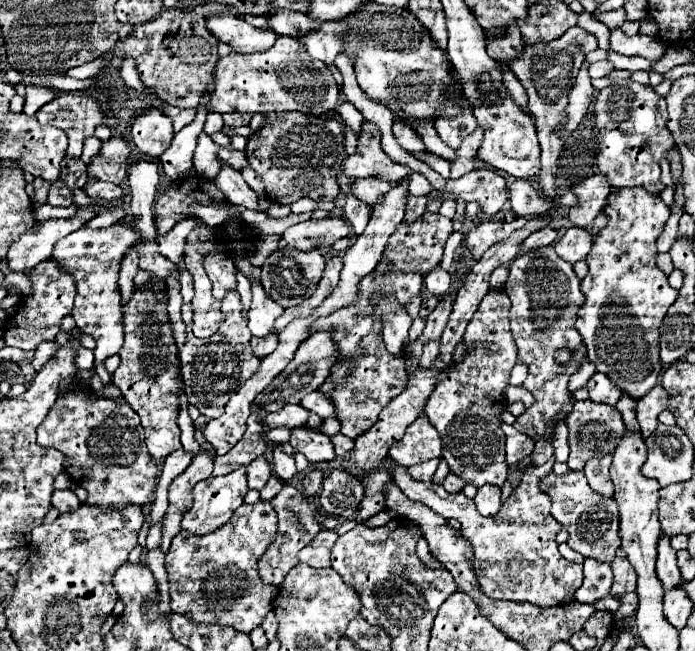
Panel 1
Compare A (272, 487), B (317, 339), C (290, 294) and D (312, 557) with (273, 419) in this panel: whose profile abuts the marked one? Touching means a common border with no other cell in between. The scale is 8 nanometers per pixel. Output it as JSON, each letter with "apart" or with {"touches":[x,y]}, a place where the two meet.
{"A":"apart","B":{"touches":[280,408]},"C":"apart","D":"apart"}

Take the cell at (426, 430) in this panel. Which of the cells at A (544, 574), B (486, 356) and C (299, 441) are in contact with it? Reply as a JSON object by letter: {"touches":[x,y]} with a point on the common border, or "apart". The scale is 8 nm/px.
{"A":{"touches":[399,464]},"B":{"touches":[436,430]},"C":"apart"}

